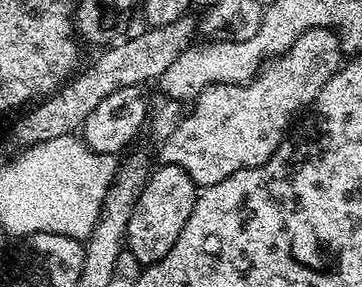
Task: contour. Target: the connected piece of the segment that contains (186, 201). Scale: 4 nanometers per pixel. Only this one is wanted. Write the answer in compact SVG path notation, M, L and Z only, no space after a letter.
M172 163L164 164L163 167L154 177L152 174L138 202L138 210L129 224L127 249L142 263L161 261L175 247L189 216L193 214L199 196L199 187L187 171Z

